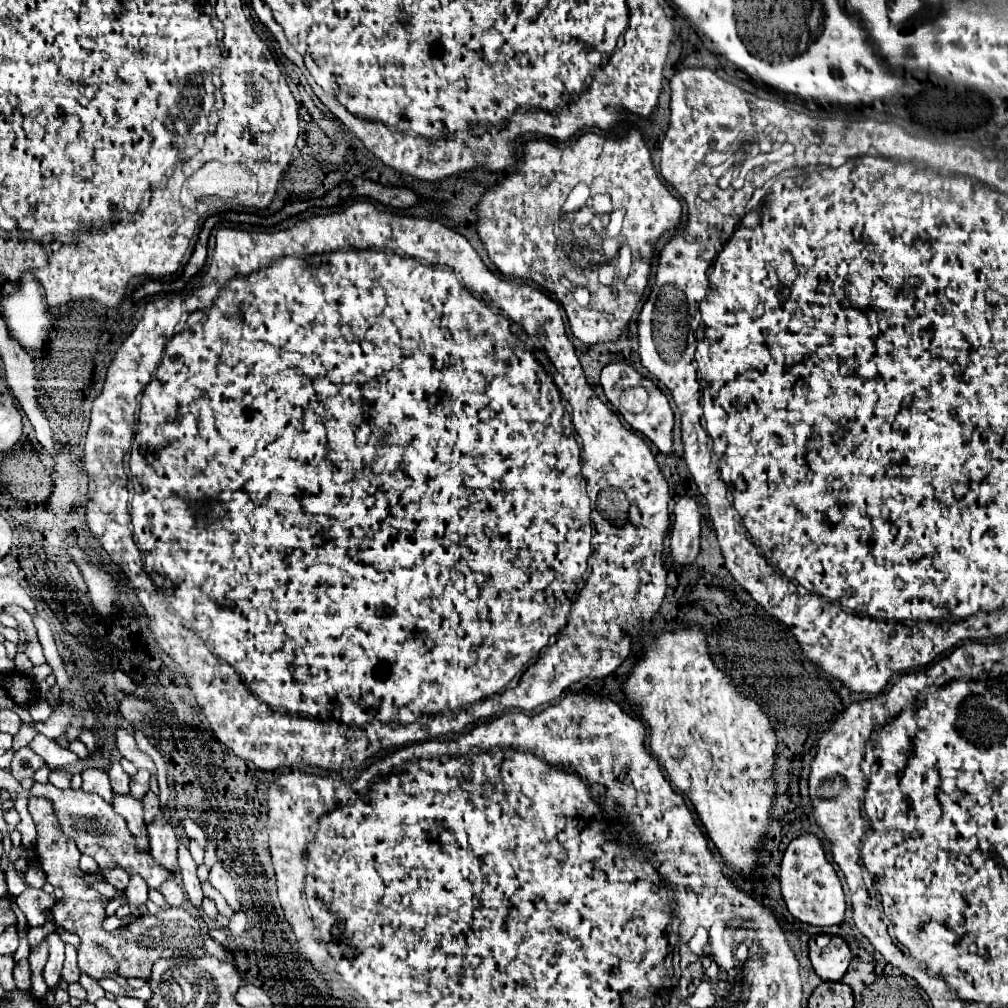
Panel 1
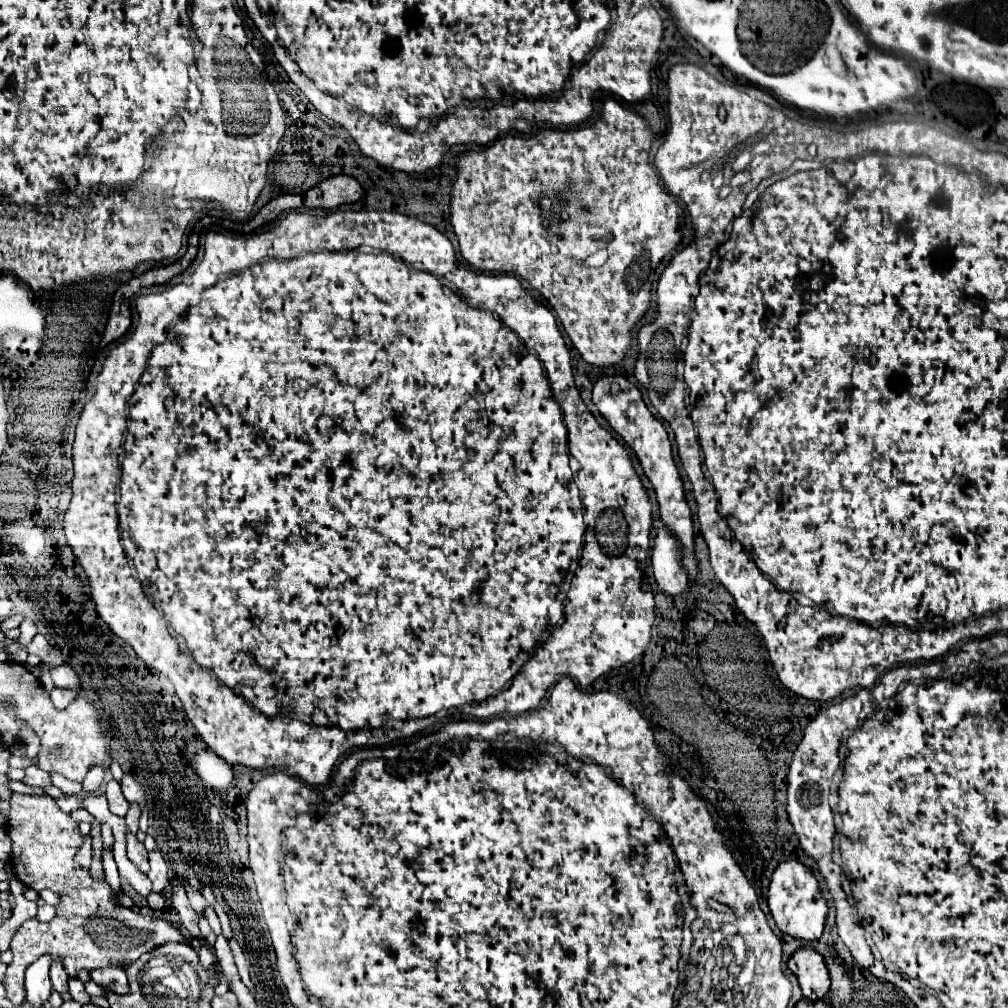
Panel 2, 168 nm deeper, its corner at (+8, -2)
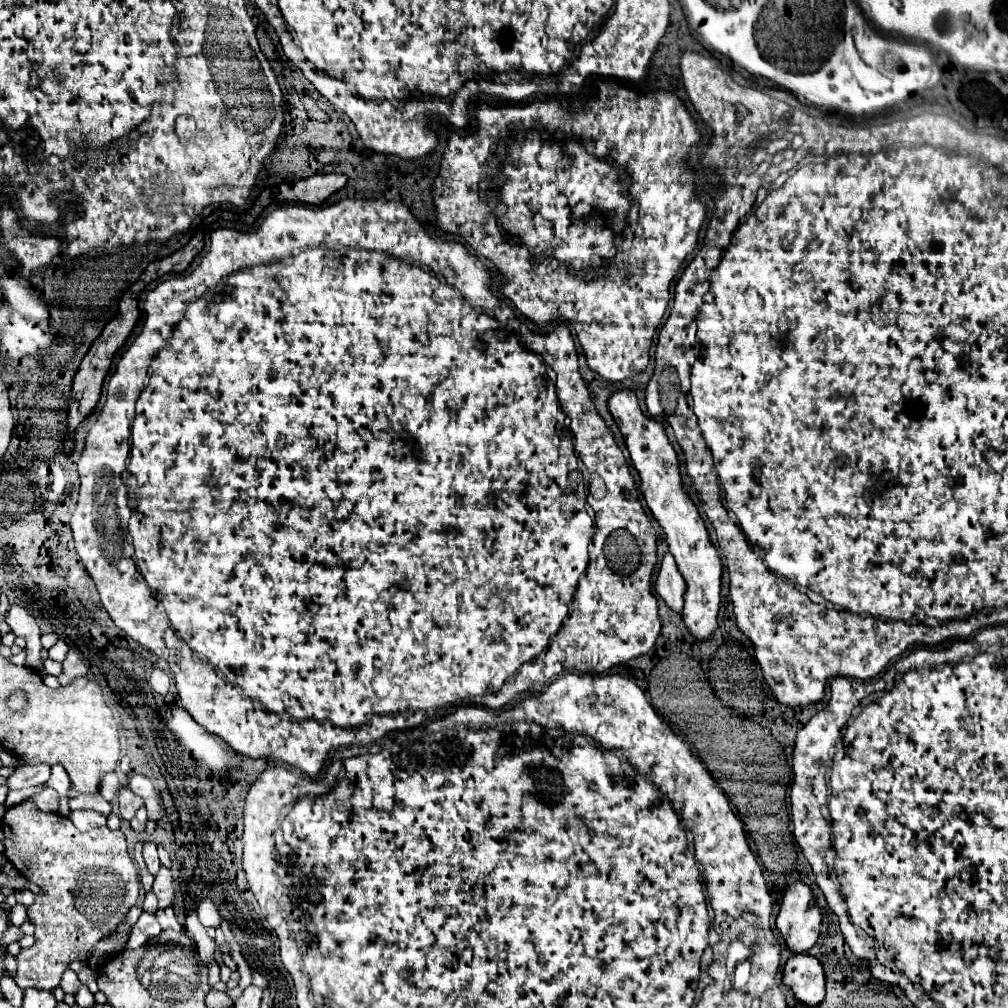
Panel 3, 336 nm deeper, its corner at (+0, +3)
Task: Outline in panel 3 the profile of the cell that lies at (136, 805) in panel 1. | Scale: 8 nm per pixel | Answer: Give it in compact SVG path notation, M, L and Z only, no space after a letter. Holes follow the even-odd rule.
M152 841L144 843L144 851L142 851L142 855L144 855L144 861L146 861L148 871L150 871L152 875L156 875L158 869L160 869L160 859L158 859L158 853L156 853L156 845L154 845Z

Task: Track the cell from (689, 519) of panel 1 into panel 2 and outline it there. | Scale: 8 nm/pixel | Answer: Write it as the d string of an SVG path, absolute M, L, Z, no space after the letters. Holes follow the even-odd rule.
M660 528L658 536L654 538L652 570L660 592L678 596L686 590L688 578L684 578L684 570L680 570L680 546L664 528Z

